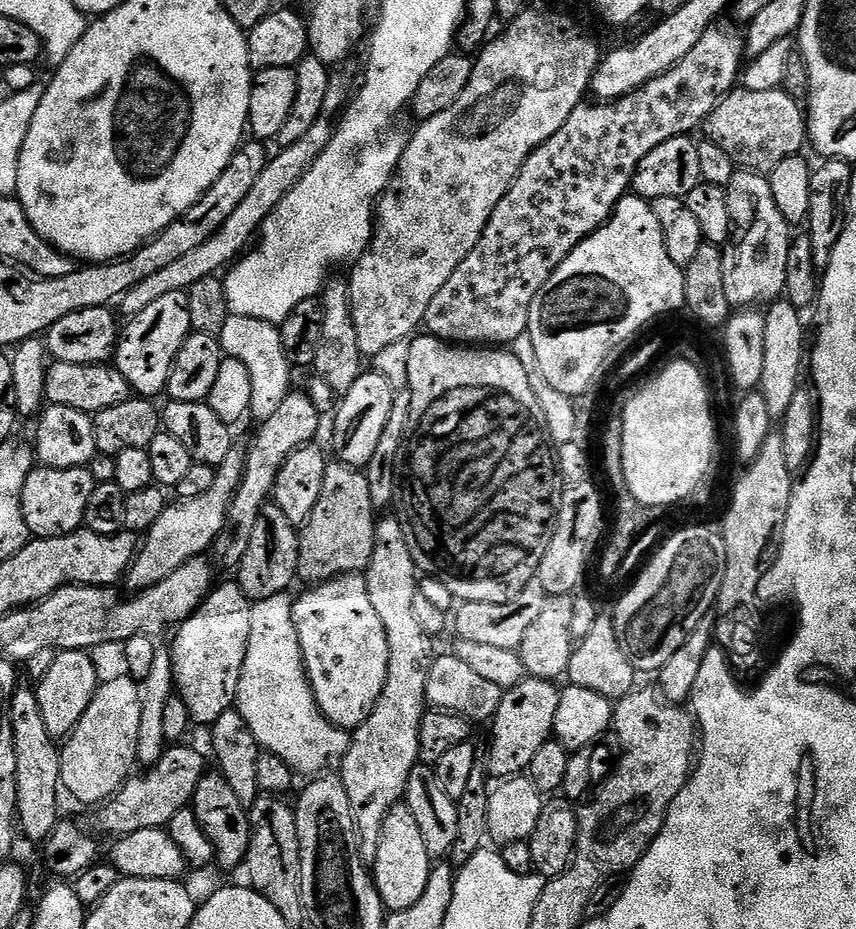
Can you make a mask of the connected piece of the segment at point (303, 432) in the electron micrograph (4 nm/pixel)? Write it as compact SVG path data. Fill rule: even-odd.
M299 390L289 392L282 406L278 406L278 411L270 414L270 418L257 427L260 429L257 430L252 445L246 448L244 473L240 485L225 514L224 531L214 543L214 553L216 552L217 556L215 559L217 561L220 559L228 568L235 569L240 563L242 554L246 554L246 546L254 530L254 522L258 522L258 514L264 509L264 505L269 503L272 487L278 478L278 470L282 470L286 458L294 454L294 450L317 439L316 431L320 428L322 413L314 406L311 396L303 391L300 392Z

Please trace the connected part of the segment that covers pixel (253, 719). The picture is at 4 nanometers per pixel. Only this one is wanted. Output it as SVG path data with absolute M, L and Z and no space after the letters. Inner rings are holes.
M279 592L278 594L274 594L274 598L262 598L253 603L252 613L250 614L250 638L246 642L246 662L242 666L242 674L240 675L240 681L238 682L234 708L235 711L242 714L242 718L246 718L246 726L250 726L250 734L254 734L254 738L258 741L263 751L274 754L278 758L282 758L282 760L297 773L306 772L308 773L306 775L314 776L323 773L327 769L325 767L330 765L332 762L334 764L344 759L344 755L348 749L350 736L345 729L339 728L338 725L332 724L327 720L327 718L322 714L318 702L314 698L312 687L308 681L308 675L306 674L304 659L302 658L302 646L298 642L298 630L294 628L292 602L293 597L289 595L288 592Z

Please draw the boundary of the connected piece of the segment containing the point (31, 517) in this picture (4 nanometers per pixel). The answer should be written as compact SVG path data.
M33 467L32 473L20 487L20 506L29 533L37 540L58 538L81 531L86 512L86 501L94 494L96 480L91 467L46 468Z

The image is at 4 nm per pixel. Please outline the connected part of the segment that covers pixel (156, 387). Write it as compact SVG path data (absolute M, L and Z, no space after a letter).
M187 292L165 294L142 310L142 314L131 317L128 324L119 329L114 353L114 367L126 378L133 393L140 398L156 398L166 389L166 378L174 364L174 354L194 331L190 322L190 302Z

